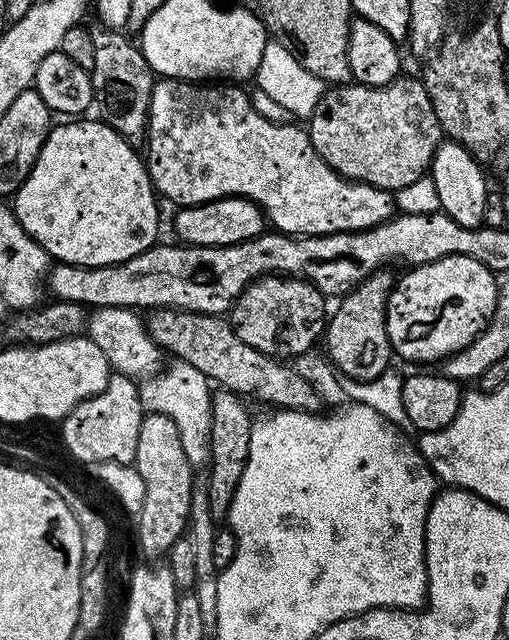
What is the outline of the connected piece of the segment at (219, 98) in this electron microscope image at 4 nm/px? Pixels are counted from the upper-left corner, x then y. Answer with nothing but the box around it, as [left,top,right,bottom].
[147,78,395,238]

